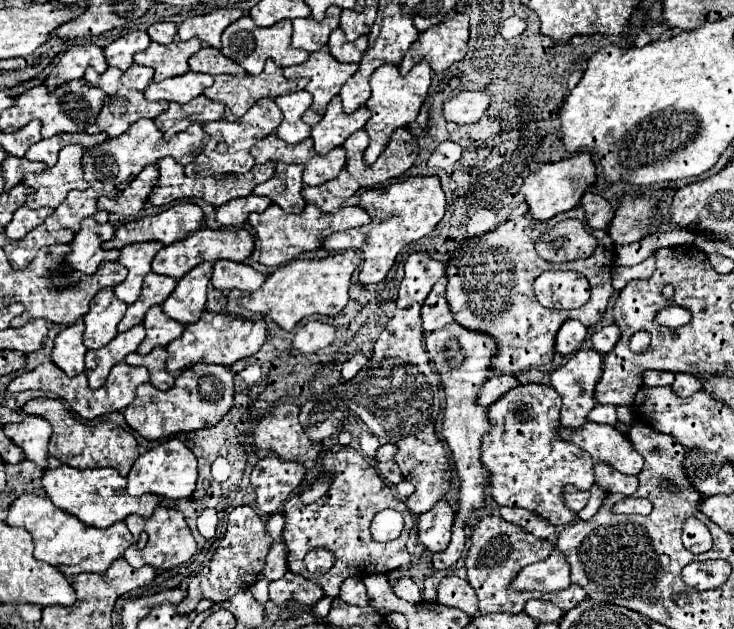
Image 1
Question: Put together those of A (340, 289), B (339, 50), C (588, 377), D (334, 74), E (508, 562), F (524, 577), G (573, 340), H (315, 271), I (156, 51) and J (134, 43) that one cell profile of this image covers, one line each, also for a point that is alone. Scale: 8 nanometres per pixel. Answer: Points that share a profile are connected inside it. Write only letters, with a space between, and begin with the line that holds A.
A H
B
C
D
E
F
G
I
J

